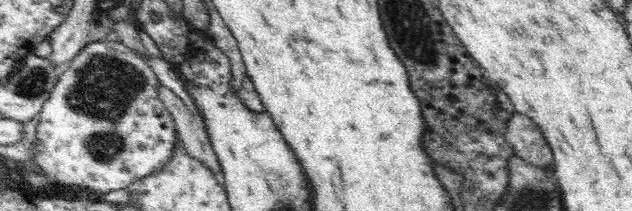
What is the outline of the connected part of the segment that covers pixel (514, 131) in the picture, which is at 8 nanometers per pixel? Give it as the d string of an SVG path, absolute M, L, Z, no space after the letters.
M516 111L506 122L504 138L512 152L530 164L548 168L552 164L549 144L534 121Z

